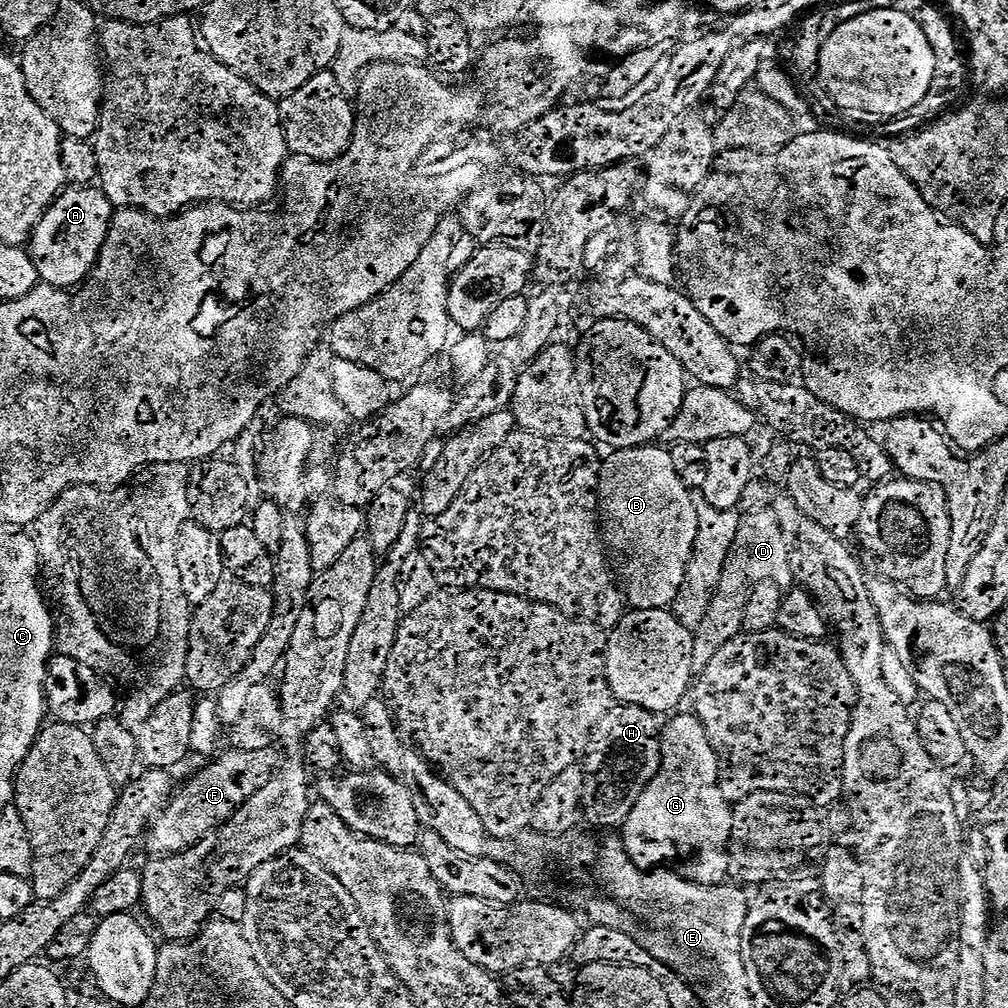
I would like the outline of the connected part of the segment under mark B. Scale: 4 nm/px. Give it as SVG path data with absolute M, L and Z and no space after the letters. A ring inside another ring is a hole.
M641 446L639 448L613 447L607 457L603 457L600 466L600 503L602 520L606 525L610 544L616 547L616 564L614 560L614 579L620 589L620 598L628 608L663 608L671 605L678 594L678 586L682 586L682 578L686 575L686 566L690 566L690 554L694 554L694 546L698 546L698 530L700 529L700 503L696 501L697 489L691 488L682 478L678 470L678 462L674 462L671 451L664 446Z

